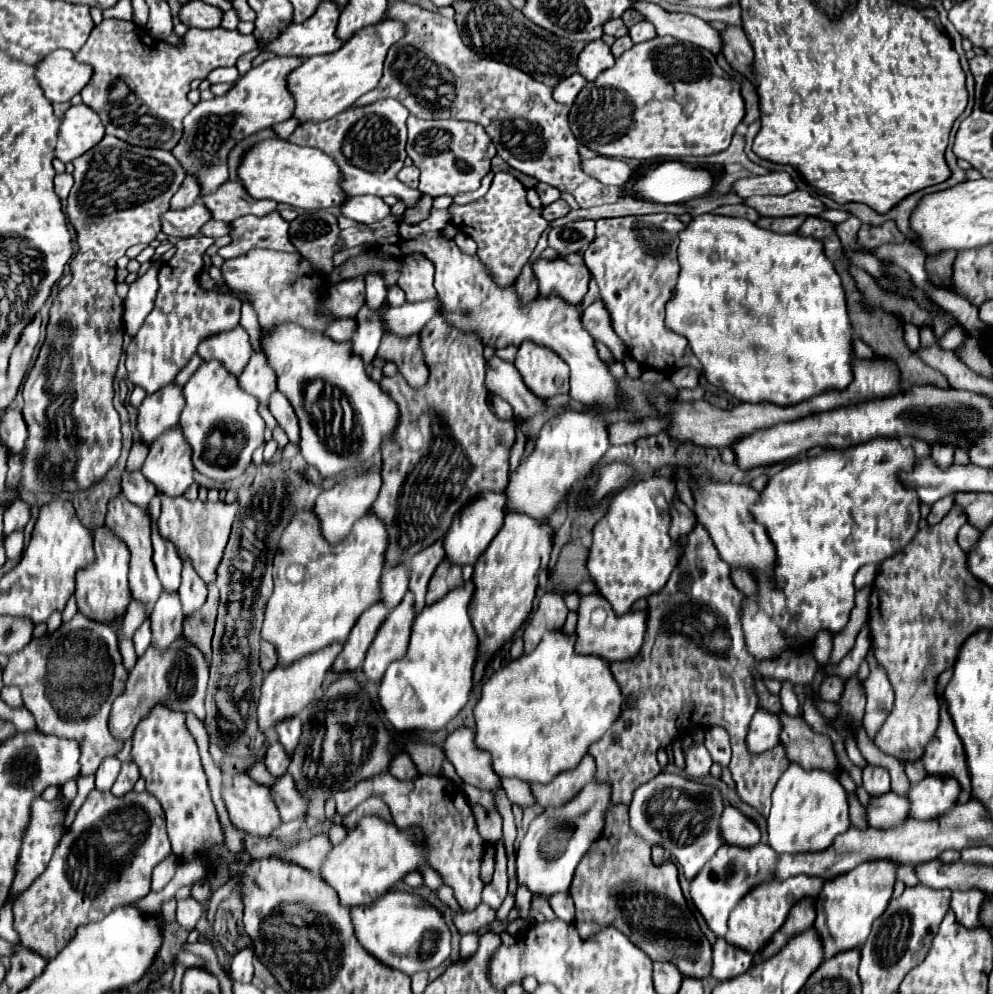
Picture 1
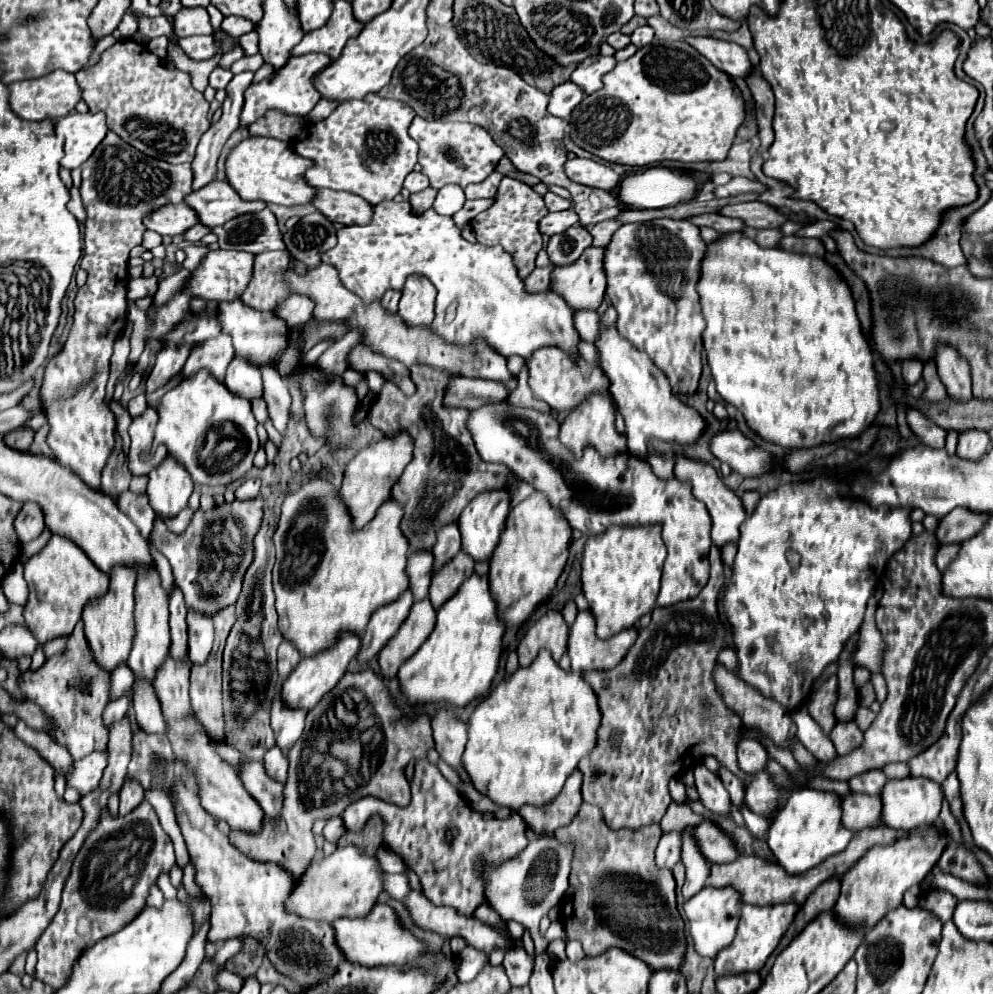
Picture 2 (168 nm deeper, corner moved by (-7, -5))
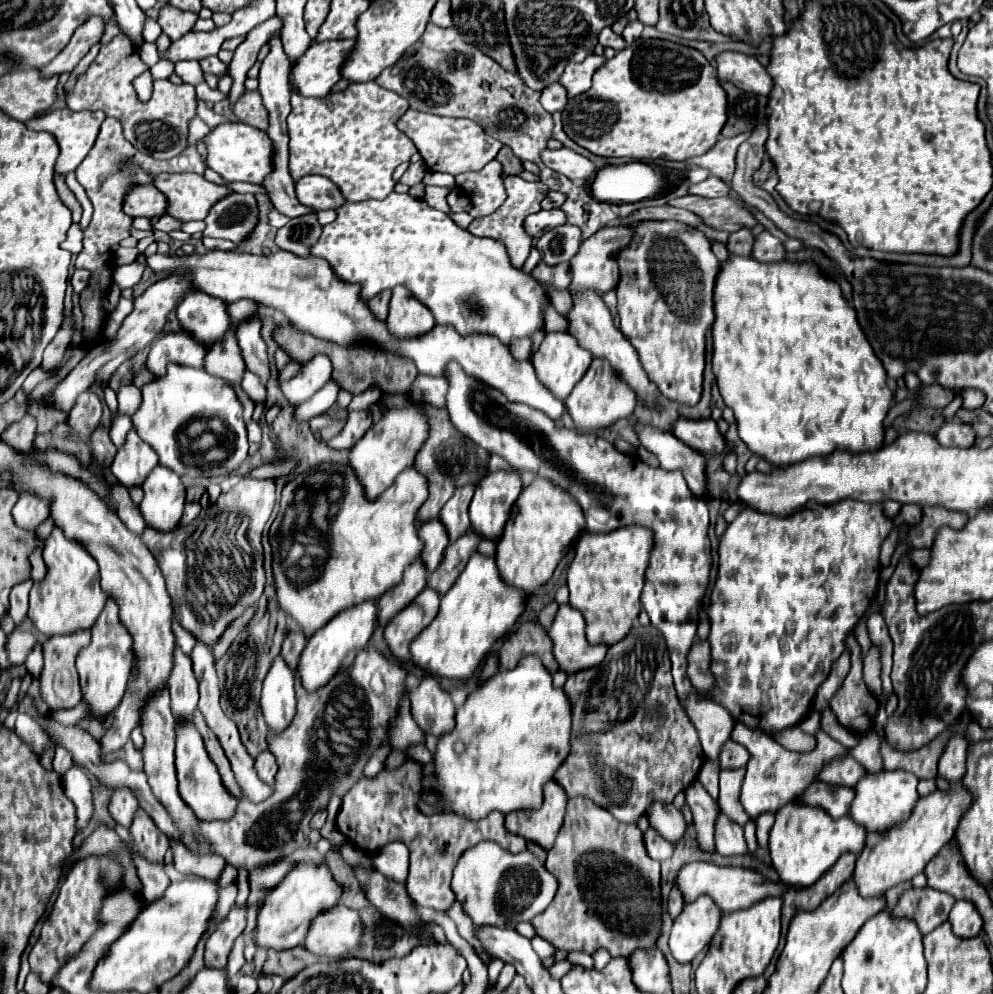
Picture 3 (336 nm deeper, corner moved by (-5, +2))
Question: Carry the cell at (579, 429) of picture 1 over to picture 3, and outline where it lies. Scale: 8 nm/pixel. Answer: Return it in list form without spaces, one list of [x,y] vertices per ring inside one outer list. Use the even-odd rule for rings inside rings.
[[[594,357],[586,375],[576,383],[576,387],[568,395],[566,405],[568,405],[568,413],[574,419],[576,427],[594,431],[594,429],[608,427],[618,419],[630,417],[636,407],[636,391],[626,381],[620,381],[618,373],[614,373],[614,369],[610,367],[606,359]]]

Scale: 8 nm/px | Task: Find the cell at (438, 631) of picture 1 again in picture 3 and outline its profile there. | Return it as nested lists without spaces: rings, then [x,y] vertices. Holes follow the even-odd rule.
[[[474,553],[456,585],[442,597],[436,619],[412,641],[410,653],[414,663],[448,679],[470,677],[492,645],[514,627],[516,619],[524,613],[524,605],[526,593],[502,581],[494,557]]]

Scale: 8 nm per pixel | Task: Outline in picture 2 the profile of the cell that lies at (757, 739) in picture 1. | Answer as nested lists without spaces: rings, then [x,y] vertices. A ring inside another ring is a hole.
[[[742,738],[738,744],[738,764],[744,772],[756,774],[768,762],[768,748],[756,738]]]

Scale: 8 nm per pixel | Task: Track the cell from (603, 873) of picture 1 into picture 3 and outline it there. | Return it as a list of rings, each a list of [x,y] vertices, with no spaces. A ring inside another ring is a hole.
[[[574,797],[566,805],[566,817],[558,839],[548,851],[546,869],[558,879],[558,891],[552,905],[530,921],[538,937],[546,939],[556,949],[584,951],[588,955],[606,949],[612,957],[628,957],[632,949],[648,949],[656,945],[662,927],[660,863],[648,857],[642,831],[636,825],[616,821],[606,809],[600,809],[586,797]]]

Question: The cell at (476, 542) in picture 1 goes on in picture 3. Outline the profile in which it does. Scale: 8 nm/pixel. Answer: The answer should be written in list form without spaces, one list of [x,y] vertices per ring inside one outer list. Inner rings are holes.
[[[514,469],[486,475],[478,483],[474,499],[470,503],[472,529],[476,529],[482,539],[496,541],[504,531],[504,525],[520,491],[522,479],[520,473]]]

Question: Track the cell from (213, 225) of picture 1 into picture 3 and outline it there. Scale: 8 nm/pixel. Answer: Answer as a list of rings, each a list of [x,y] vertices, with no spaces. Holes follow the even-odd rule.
[[[164,215],[164,217],[160,217],[156,223],[152,223],[152,231],[154,229],[158,229],[158,231],[164,231],[164,233],[168,233],[170,229],[180,229],[180,221],[178,219],[174,219],[174,217],[170,217],[170,215]]]

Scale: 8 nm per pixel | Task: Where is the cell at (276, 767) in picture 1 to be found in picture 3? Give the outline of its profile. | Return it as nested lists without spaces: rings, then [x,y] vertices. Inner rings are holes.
[[[262,751],[262,753],[256,757],[254,767],[256,767],[256,773],[258,773],[260,781],[264,781],[264,783],[268,783],[268,785],[274,785],[274,777],[276,777],[278,765],[276,765],[276,759],[274,759],[274,755],[272,755],[270,751]]]

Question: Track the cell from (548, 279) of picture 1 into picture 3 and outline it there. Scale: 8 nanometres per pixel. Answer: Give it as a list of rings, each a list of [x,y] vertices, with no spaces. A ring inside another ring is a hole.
[[[620,225],[620,227],[604,227],[600,229],[600,233],[594,233],[588,239],[581,243],[580,251],[576,253],[576,257],[572,257],[572,283],[570,289],[592,289],[600,295],[604,295],[610,289],[616,289],[620,275],[618,275],[618,265],[616,265],[616,253],[620,249],[624,249],[630,239],[632,239],[634,231]]]

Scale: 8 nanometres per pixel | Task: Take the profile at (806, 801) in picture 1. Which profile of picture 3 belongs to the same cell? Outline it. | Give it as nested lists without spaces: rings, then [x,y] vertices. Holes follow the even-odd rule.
[[[784,805],[776,813],[776,823],[770,831],[770,857],[780,881],[792,887],[810,887],[816,883],[836,859],[850,851],[860,853],[866,841],[866,829],[856,825],[850,817],[832,819],[820,809],[800,809],[800,805]]]

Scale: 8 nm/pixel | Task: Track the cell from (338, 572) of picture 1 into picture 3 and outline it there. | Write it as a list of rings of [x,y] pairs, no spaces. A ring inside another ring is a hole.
[[[414,467],[404,469],[394,485],[376,499],[368,499],[356,473],[346,471],[346,483],[344,479],[340,481],[340,493],[344,493],[344,501],[340,501],[340,513],[330,519],[328,531],[316,527],[314,533],[306,533],[296,519],[286,521],[288,503],[284,503],[270,529],[280,607],[298,621],[306,637],[324,627],[336,613],[362,601],[378,599],[392,585],[398,585],[404,569],[424,549],[418,537],[418,509],[428,499],[428,479]]]

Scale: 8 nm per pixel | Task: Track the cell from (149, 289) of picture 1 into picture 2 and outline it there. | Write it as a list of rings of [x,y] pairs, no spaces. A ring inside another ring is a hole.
[[[140,276],[138,280],[128,282],[128,298],[130,300],[138,300],[138,298],[144,298],[144,296],[154,296],[156,290],[158,290],[158,278],[156,276],[150,276],[150,278]]]

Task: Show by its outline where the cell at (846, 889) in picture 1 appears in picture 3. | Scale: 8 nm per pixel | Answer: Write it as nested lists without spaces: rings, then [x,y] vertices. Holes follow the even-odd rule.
[[[952,783],[948,791],[936,789],[934,793],[920,797],[906,821],[894,825],[886,833],[868,833],[866,847],[858,855],[854,881],[862,897],[880,897],[896,883],[910,881],[914,875],[922,873],[926,863],[954,837],[954,831],[972,805],[972,795],[962,787],[962,783]]]

